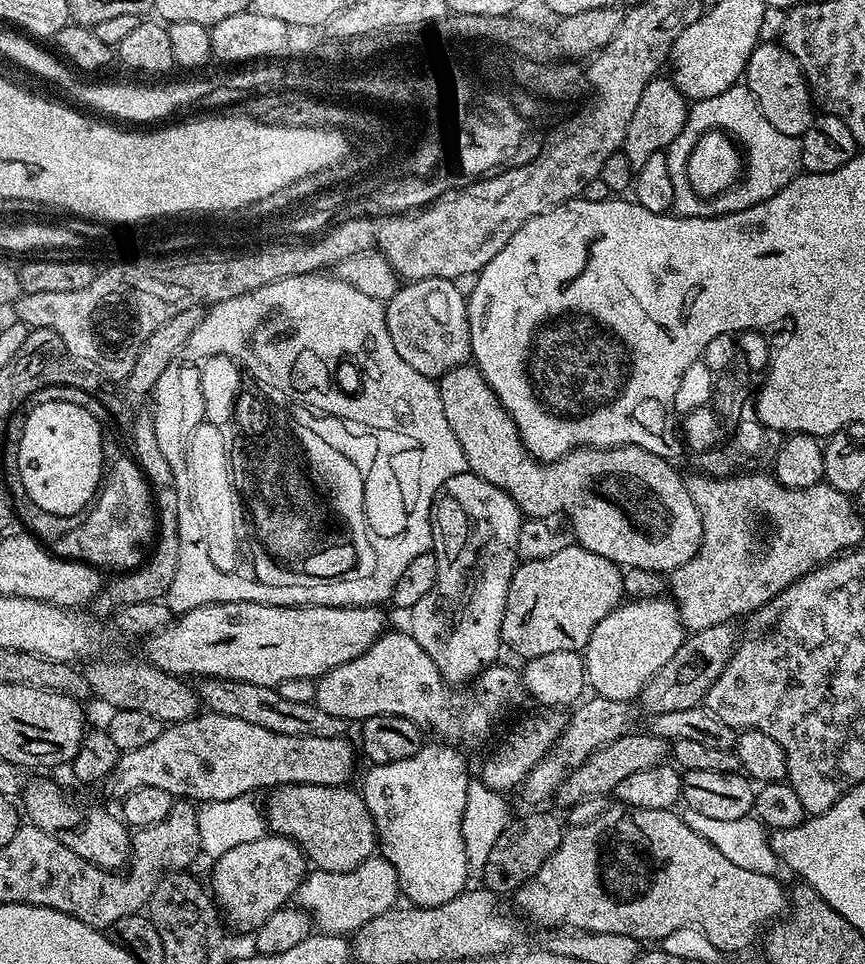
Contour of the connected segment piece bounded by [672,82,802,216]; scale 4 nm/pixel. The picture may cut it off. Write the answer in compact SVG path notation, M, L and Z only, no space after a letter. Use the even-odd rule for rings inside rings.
M736 83L716 97L695 101L688 109L688 122L682 136L685 149L699 146L704 137L722 138L728 136L740 149L739 177L726 190L717 189L717 194L706 196L695 188L693 169L698 161L688 152L682 160L684 177L673 187L672 200L675 207L686 216L725 216L733 211L734 206L749 208L782 190L801 171L800 143L790 134L782 134L775 126L770 126L766 114L758 106L754 94L748 89L747 83ZM732 203L732 204L731 204ZM737 203L737 204L736 204Z

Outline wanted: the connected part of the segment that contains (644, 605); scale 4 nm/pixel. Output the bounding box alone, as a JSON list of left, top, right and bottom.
[582,594,686,701]

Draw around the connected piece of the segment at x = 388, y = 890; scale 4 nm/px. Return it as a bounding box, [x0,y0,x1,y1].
[294,854,400,934]

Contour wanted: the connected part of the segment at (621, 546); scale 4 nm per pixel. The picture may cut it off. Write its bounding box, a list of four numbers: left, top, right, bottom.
[438,363,704,574]

